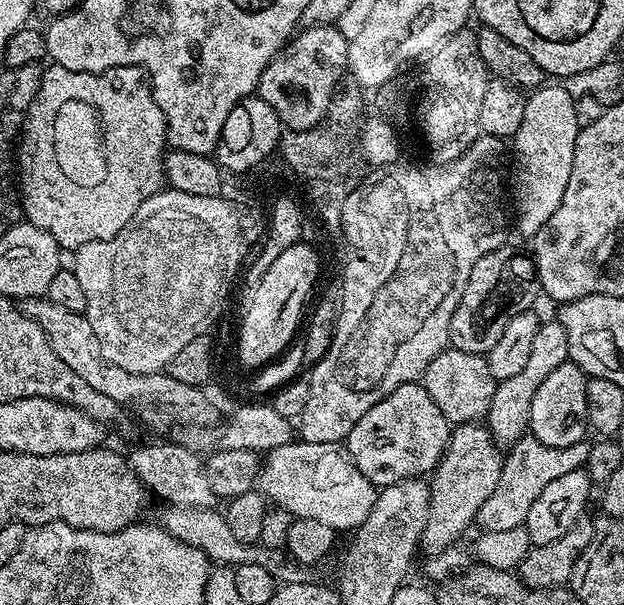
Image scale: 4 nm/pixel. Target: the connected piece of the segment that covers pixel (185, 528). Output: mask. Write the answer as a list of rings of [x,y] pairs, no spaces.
[[[168,506],[165,509],[158,520],[159,527],[167,530],[174,538],[178,538],[178,542],[186,542],[186,546],[194,546],[198,550],[202,550],[202,554],[206,554],[209,561],[215,562],[217,565],[253,564],[254,566],[266,566],[266,570],[270,570],[270,574],[274,574],[274,578],[280,584],[302,582],[306,578],[305,569],[285,555],[283,551],[265,548],[259,543],[238,542],[238,538],[234,538],[234,533],[230,530],[230,526],[226,526],[223,511],[217,510],[215,507],[178,508]]]

